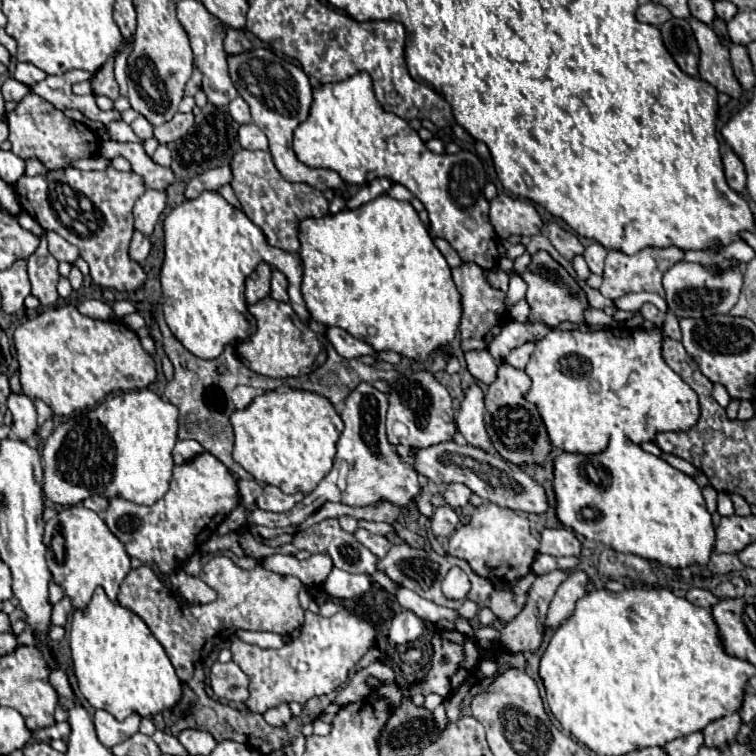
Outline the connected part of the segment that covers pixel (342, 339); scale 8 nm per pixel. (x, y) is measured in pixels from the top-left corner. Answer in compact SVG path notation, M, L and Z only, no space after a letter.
M328 327L328 331L326 331L326 337L328 337L328 341L334 345L334 349L342 355L342 357L346 357L346 359L352 359L352 357L362 357L362 355L376 355L376 351L368 345L368 343L364 343L364 341L360 341L360 339L356 339L356 337L352 337L350 333L346 333L344 329L340 329L338 327L338 331L334 329L334 327Z

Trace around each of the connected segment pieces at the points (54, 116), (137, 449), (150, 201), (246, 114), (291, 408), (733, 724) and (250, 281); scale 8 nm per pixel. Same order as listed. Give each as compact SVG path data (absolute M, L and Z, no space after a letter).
M28 93L8 115L8 127L8 141L12 143L12 153L20 159L38 159L48 171L66 169L78 159L96 157L102 147L102 139L96 131L92 131L84 123L68 119L60 109L34 93Z
M150 389L118 393L92 411L74 413L44 443L44 495L68 507L92 495L106 499L118 495L138 505L154 505L170 485L176 435L178 409Z
M148 189L134 205L136 229L142 231L144 235L150 235L154 231L158 217L162 215L164 207L166 207L166 191Z
M238 95L234 101L230 101L230 105L228 105L228 109L230 109L230 115L232 115L232 119L236 121L236 123L250 123L252 121L252 115L250 115L250 107L248 107L248 103Z
M266 391L256 397L246 409L234 411L230 417L234 427L234 459L260 483L274 485L284 493L310 493L330 473L338 437L342 435L342 419L326 397L310 391Z
M740 713L722 717L718 721L712 721L710 725L706 725L706 729L702 729L704 747L722 747L722 745L730 743L736 737L740 725L742 725Z
M260 263L246 279L246 301L252 305L270 295L270 265Z

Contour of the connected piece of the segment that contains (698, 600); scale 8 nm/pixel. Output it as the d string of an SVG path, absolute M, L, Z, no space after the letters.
M690 589L686 593L686 599L698 607L704 607L704 609L710 609L718 601L718 597L714 597L710 591L704 591L704 589Z

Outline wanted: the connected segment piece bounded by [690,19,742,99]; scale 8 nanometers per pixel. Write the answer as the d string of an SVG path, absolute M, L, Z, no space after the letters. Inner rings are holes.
M690 19L690 25L700 45L700 65L698 65L700 77L706 83L714 85L720 93L728 93L730 97L738 99L742 93L742 87L734 79L732 65L728 61L728 49L720 45L716 33L702 21ZM720 49L724 49L724 53L720 53Z

